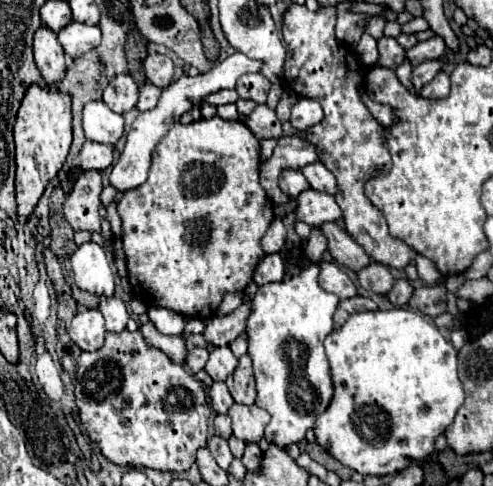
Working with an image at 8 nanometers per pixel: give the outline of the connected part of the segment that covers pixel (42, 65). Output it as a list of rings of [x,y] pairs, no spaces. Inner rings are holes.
[[[40,27],[34,35],[34,61],[46,85],[56,85],[66,73],[64,49],[52,29]]]

